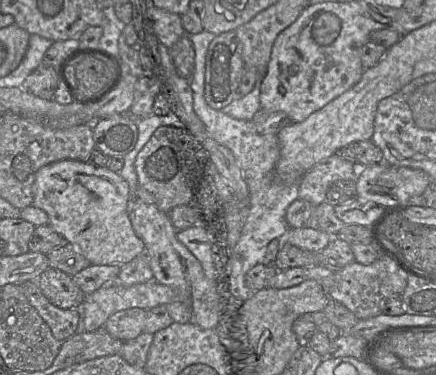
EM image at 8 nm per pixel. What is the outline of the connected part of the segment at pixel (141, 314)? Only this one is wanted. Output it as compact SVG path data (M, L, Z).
M131 308L111 315L103 328L115 339L126 342L143 333L146 311Z

